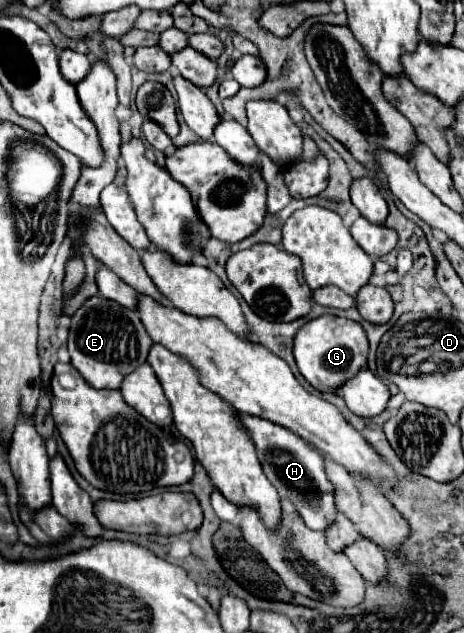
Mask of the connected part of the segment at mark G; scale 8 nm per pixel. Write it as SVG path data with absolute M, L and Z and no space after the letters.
M318 316L304 324L294 338L294 358L300 374L320 392L332 392L354 378L368 358L368 338L364 328L348 318Z

